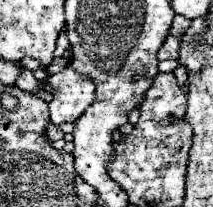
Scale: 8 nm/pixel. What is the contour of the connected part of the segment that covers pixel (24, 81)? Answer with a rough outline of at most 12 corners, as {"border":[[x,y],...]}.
{"border":[[21,69],[17,87],[23,91],[38,91],[43,89],[40,82],[32,75],[32,71]]}

